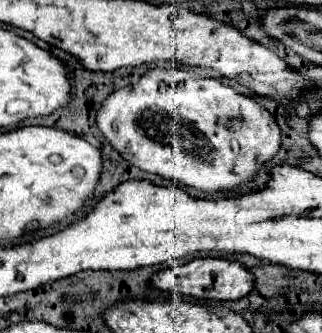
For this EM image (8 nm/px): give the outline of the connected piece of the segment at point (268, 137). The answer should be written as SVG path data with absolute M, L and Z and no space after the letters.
M152 68L140 78L138 84L124 86L106 96L96 112L96 124L104 138L132 166L158 176L174 178L184 186L192 186L202 192L228 190L252 180L256 170L280 148L280 128L274 116L254 98L222 84L220 80L200 78L170 84L166 72L170 74L172 68Z

